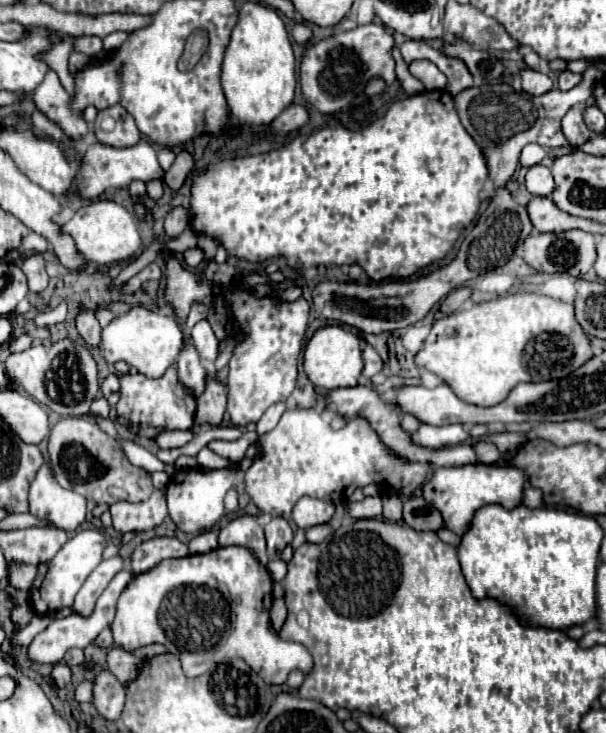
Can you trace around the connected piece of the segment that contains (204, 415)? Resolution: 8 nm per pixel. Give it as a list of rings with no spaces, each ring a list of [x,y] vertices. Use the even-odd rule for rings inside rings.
[[[206,376],[206,390],[204,390],[204,404],[198,404],[196,420],[198,422],[210,422],[220,424],[222,416],[226,412],[226,384],[218,382],[216,378]]]

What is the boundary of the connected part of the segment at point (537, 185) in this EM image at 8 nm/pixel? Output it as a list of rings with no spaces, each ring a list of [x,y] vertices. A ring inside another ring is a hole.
[[[536,164],[532,168],[528,168],[528,174],[526,174],[526,188],[530,194],[534,196],[550,196],[552,194],[552,172],[550,168],[542,166],[542,164]]]

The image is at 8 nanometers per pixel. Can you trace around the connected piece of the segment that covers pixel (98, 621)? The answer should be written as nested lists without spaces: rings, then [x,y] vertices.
[[[122,570],[120,574],[116,574],[116,578],[108,584],[108,588],[100,594],[100,598],[96,600],[96,606],[92,610],[90,616],[82,618],[80,614],[72,614],[68,618],[54,618],[50,622],[50,626],[46,630],[42,630],[34,640],[32,644],[28,646],[28,658],[32,662],[38,662],[38,664],[56,664],[64,658],[64,654],[70,650],[70,648],[86,648],[90,644],[94,644],[94,640],[98,638],[98,634],[108,628],[114,620],[114,614],[116,614],[116,602],[118,602],[118,596],[122,594],[122,590],[128,586],[128,582],[132,580],[132,574],[128,570]]]

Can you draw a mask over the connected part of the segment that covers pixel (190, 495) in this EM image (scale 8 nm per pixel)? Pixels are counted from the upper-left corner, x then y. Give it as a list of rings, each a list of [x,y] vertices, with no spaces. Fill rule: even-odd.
[[[176,470],[166,486],[166,502],[168,502],[168,514],[172,522],[182,530],[190,534],[198,534],[204,530],[210,530],[222,516],[224,516],[224,494],[232,488],[232,482],[236,478],[236,470]]]

